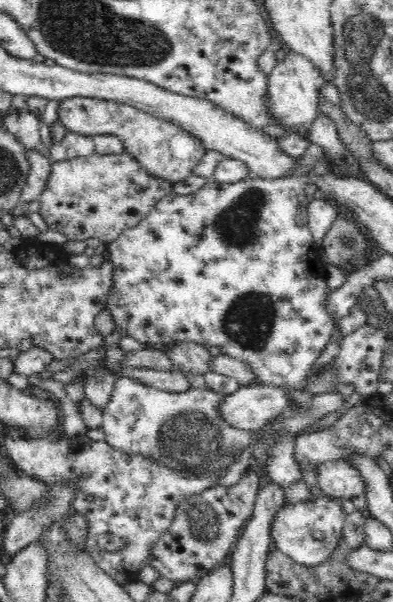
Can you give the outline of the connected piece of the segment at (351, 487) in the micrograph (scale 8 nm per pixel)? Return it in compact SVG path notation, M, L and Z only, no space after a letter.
M333 460L319 466L317 485L329 497L359 498L365 497L367 483L363 473L345 460Z

